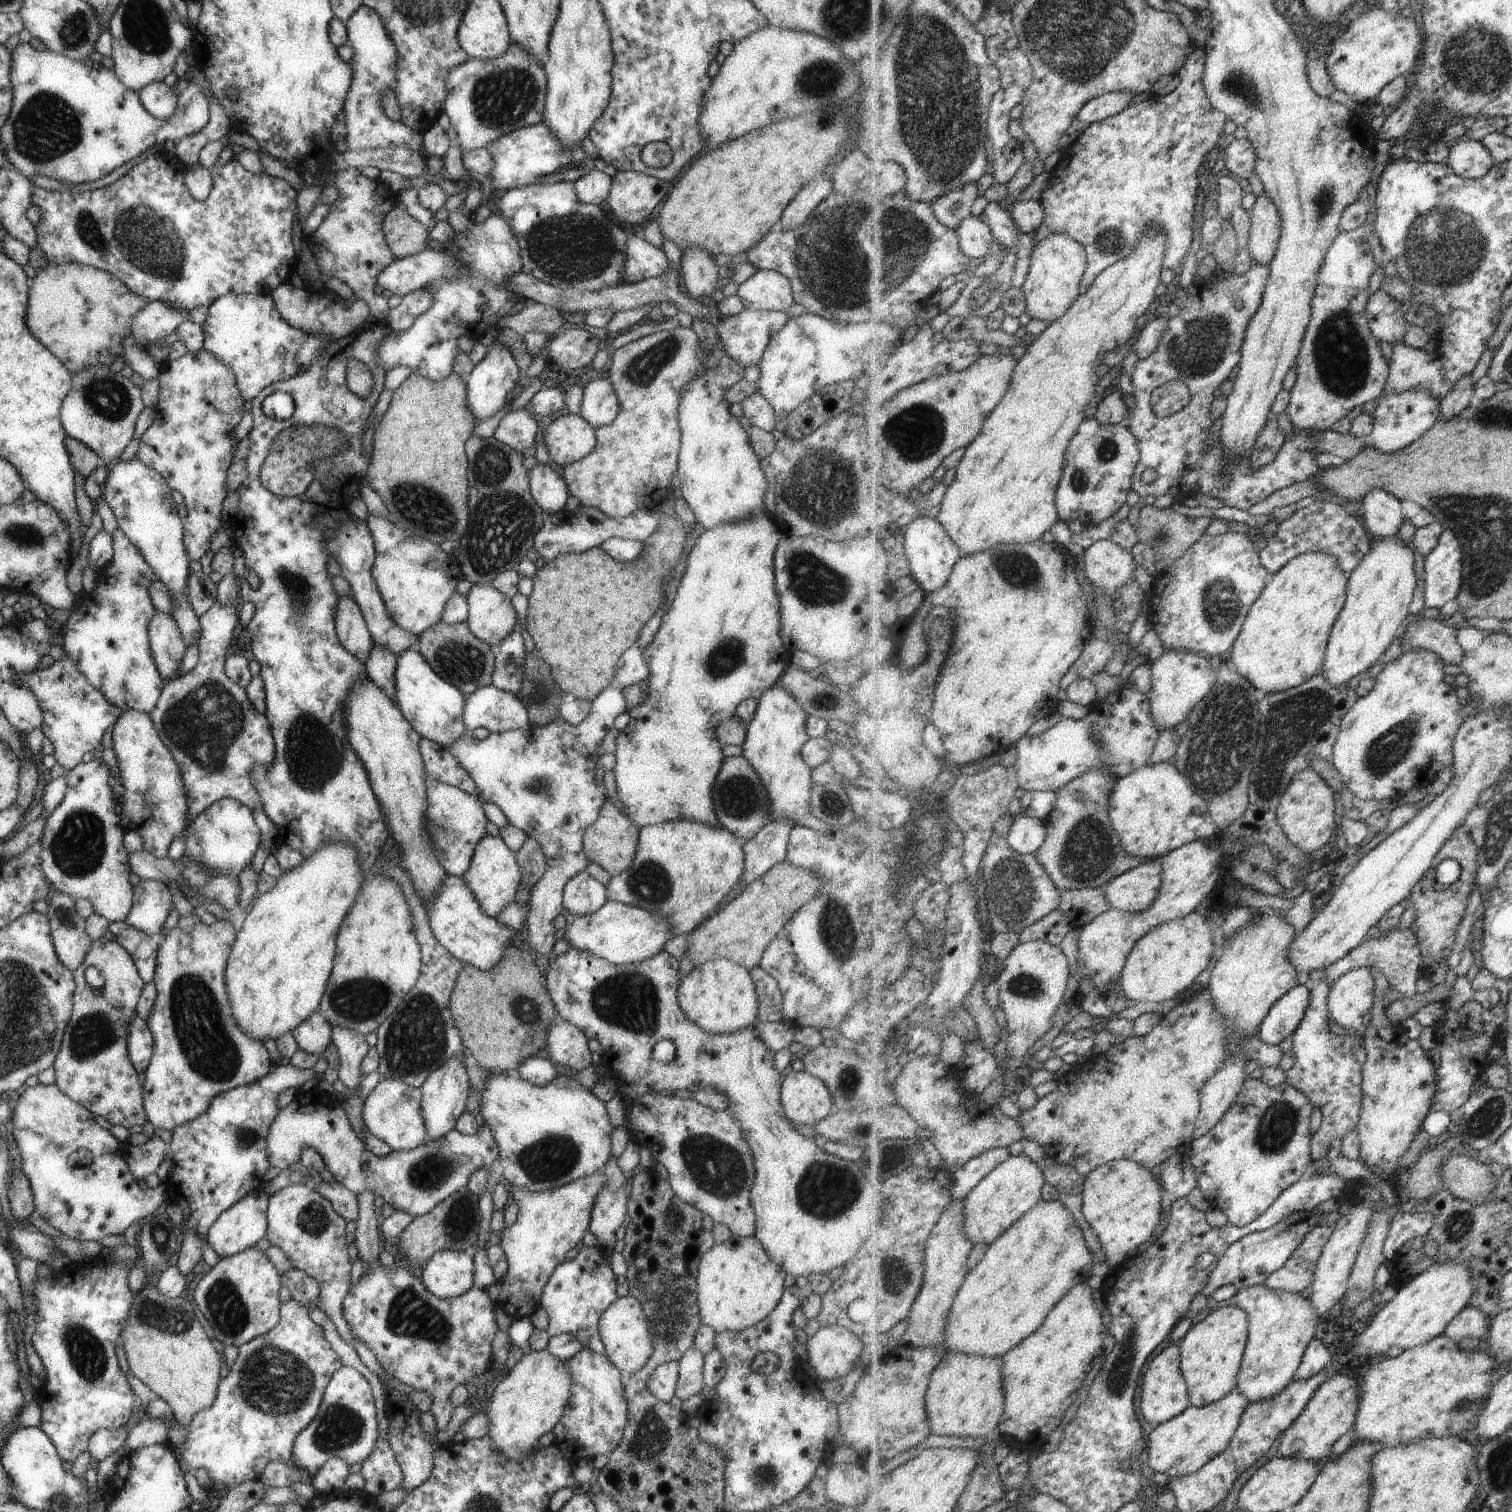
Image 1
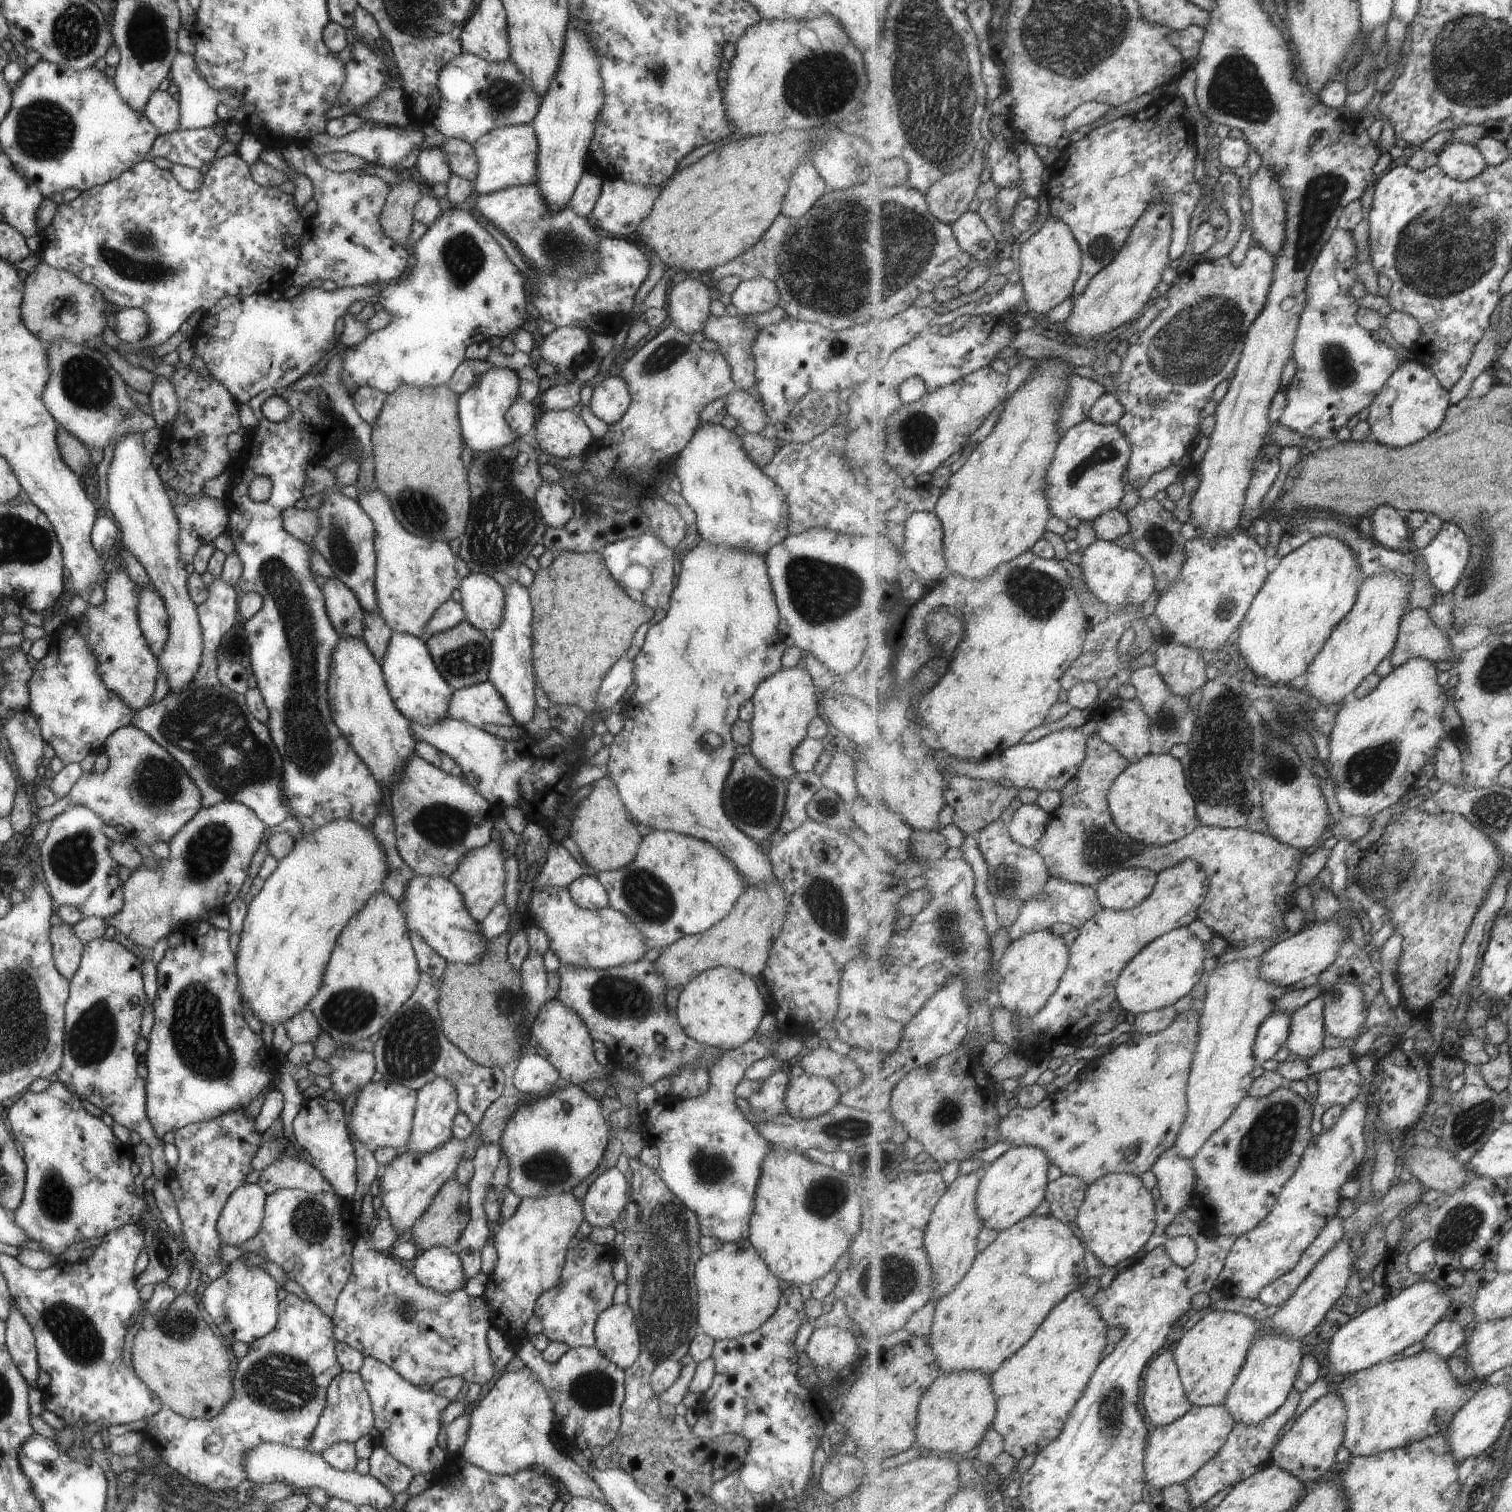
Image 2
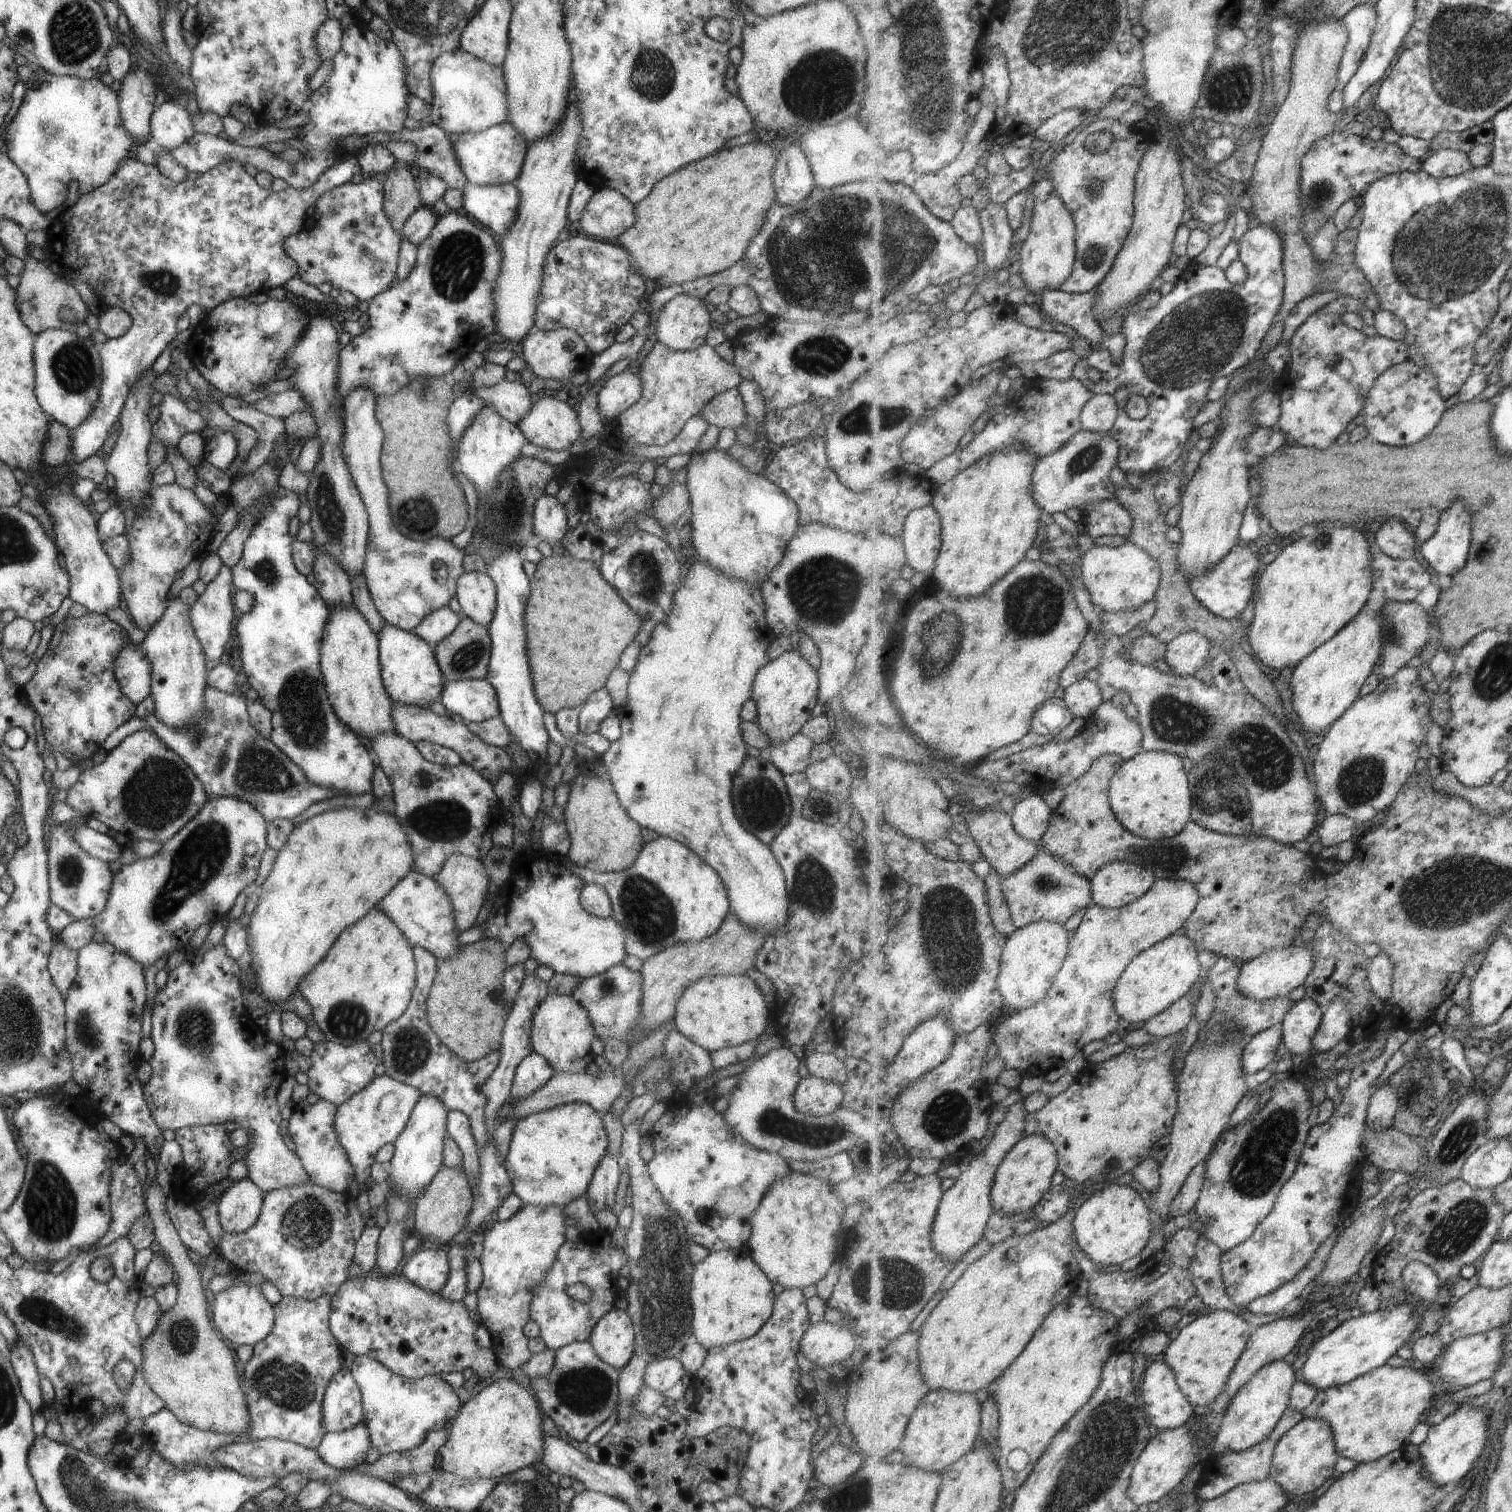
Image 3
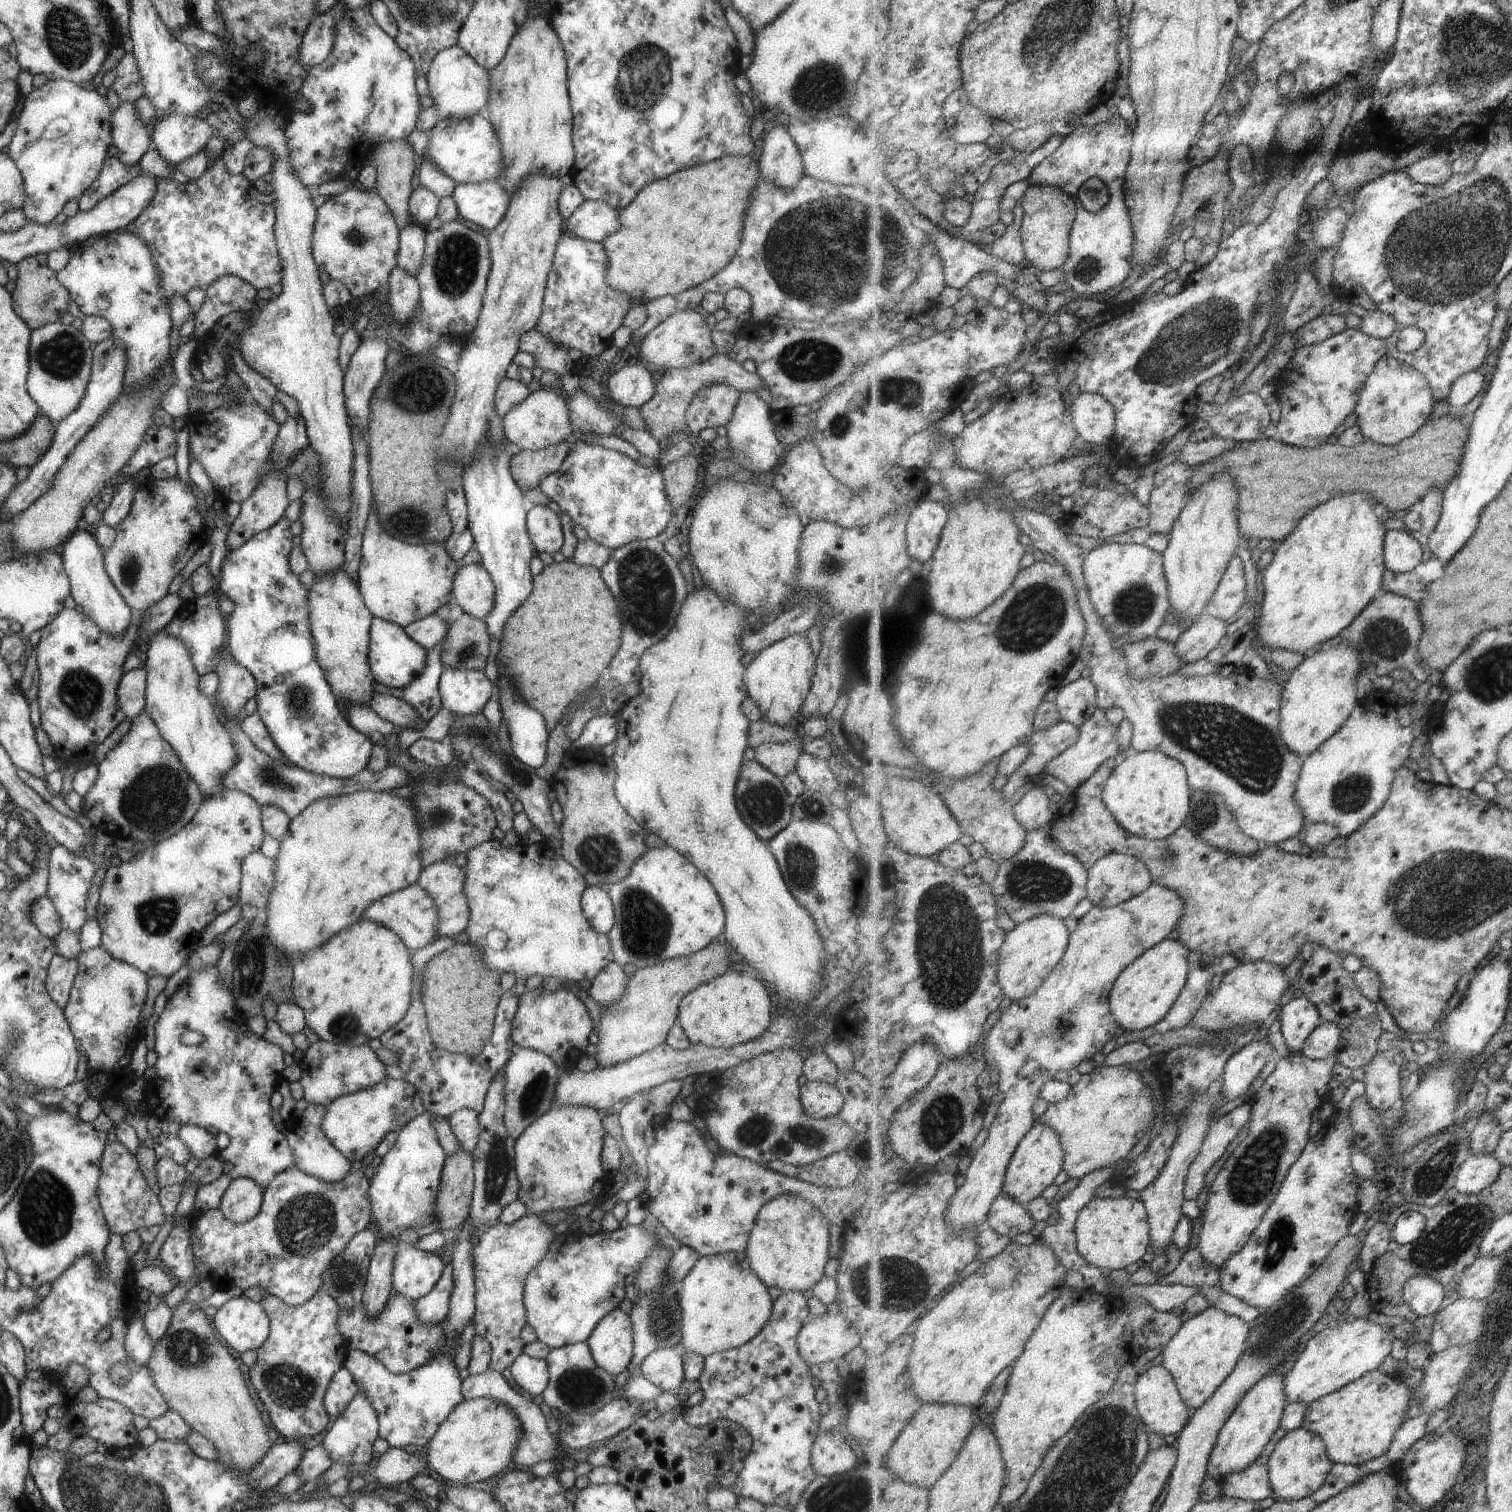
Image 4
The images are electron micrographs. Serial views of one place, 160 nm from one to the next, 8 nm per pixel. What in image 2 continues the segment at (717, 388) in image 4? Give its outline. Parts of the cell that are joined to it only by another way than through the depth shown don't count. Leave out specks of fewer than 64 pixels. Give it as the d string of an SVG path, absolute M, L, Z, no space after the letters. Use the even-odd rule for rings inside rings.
M735 391L727 395L724 407L725 415L733 417L745 433L760 433L768 422L762 405L749 396L747 391Z

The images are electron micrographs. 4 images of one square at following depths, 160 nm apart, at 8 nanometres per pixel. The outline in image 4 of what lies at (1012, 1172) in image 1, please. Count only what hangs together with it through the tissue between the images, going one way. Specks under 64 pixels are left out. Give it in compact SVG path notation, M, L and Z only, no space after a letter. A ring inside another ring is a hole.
M1037 1120L1035 1126L1021 1140L1013 1155L1004 1182L1004 1192L1022 1205L1030 1203L1039 1198L1045 1192L1045 1188L1049 1188L1055 1182L1055 1178L1061 1174L1061 1170L1064 1170L1064 1160L1064 1147L1056 1130Z

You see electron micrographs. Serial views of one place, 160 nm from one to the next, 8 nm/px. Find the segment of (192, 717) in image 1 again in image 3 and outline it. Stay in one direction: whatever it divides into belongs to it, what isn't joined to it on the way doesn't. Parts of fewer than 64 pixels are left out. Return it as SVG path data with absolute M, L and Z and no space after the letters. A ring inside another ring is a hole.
M221 564L217 576L207 583L201 595L197 596L197 600L187 612L189 616L189 624L193 628L193 632L201 650L204 654L204 666L206 671L215 668L219 664L220 656L224 651L224 646L228 639L231 637L231 629L235 616L233 615L232 594L234 588L231 584L230 569ZM205 687L205 722L193 730L173 730L157 720L154 713L146 718L132 717L116 730L109 732L102 749L112 750L117 744L137 730L149 730L157 734L157 738L181 756L181 760L191 768L195 777L201 782L208 798L234 797L251 804L261 816L272 822L275 818L291 820L305 811L310 805L345 795L341 790L330 790L317 784L307 782L303 770L281 753L268 738L263 738L249 726L245 699L237 693L223 693Z

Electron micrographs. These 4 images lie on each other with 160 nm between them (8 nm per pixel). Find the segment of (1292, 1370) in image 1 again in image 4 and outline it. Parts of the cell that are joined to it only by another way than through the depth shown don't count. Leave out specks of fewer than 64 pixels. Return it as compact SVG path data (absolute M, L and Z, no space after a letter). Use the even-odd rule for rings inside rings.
M1271 1372L1241 1399L1237 1410L1219 1433L1215 1448L1210 1454L1208 1474L1215 1481L1221 1482L1228 1474L1247 1469L1273 1440L1273 1436L1281 1428L1284 1410L1289 1403L1285 1394L1285 1379L1285 1376Z

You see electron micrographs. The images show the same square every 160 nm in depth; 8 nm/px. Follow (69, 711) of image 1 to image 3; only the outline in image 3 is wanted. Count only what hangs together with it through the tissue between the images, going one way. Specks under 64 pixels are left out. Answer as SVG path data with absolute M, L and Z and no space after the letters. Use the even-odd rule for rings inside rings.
M88 611L79 617L67 615L53 627L47 650L35 661L34 674L23 685L30 706L41 719L46 745L53 752L63 755L72 765L91 759L102 748L107 734L134 716L136 706L121 694L118 681L113 675L113 662L117 654L121 654L121 648L129 643L127 630L111 622L106 614L93 614Z

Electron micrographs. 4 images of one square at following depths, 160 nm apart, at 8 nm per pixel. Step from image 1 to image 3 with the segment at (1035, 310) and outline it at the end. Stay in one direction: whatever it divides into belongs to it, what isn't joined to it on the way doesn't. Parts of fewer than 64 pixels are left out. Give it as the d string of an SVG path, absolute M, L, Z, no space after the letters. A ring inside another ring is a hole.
M1047 179L1035 182L1030 194L1036 198L1032 234L1027 241L1016 249L1016 258L1020 265L1019 276L1027 290L1041 297L1046 291L1058 291L1073 275L1077 261L1076 222L1065 201L1055 190L1055 185Z

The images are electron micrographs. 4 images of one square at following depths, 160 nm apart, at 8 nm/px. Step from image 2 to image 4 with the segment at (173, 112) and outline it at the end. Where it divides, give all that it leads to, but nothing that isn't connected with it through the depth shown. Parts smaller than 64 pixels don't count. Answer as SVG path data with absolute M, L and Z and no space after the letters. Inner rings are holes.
M166 114L150 123L151 148L154 148L171 166L204 148L204 144L217 130L207 125L201 116Z

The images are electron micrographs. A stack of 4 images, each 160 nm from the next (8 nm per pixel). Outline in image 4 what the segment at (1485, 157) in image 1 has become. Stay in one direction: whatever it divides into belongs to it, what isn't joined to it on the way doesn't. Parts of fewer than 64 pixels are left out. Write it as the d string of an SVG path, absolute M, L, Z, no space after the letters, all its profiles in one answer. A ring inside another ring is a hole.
M1433 155L1421 159L1403 170L1416 183L1421 183L1428 187L1446 183L1454 175L1452 163L1444 159L1441 155Z

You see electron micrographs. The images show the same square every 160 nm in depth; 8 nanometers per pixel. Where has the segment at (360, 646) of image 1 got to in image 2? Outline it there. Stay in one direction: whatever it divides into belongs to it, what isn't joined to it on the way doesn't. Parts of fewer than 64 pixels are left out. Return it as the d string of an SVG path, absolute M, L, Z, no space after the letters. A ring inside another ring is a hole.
M337 576L327 578L321 591L327 617L336 634L347 638L361 636L363 613L355 594Z

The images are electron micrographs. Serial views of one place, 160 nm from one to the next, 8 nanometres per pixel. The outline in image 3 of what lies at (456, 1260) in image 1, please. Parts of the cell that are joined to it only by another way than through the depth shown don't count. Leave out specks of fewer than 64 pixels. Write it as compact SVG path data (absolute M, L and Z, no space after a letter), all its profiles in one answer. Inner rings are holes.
M445 1247L436 1250L419 1248L403 1260L398 1273L407 1281L429 1294L439 1293L447 1280L447 1256Z

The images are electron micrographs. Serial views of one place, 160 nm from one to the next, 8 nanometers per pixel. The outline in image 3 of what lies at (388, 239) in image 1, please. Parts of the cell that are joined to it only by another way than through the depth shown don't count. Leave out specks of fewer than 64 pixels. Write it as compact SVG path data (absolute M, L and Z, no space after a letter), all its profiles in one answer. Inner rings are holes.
M398 163L389 168L381 178L382 210L397 233L403 227L405 220L420 206L416 184L408 166Z

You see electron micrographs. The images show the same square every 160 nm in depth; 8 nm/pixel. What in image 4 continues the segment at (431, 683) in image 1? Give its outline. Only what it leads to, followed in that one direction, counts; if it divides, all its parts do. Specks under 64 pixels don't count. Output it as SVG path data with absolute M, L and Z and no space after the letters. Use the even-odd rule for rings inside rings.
M372 617L368 630L367 660L370 673L378 688L397 692L406 687L426 665L426 649L409 638L403 627Z

